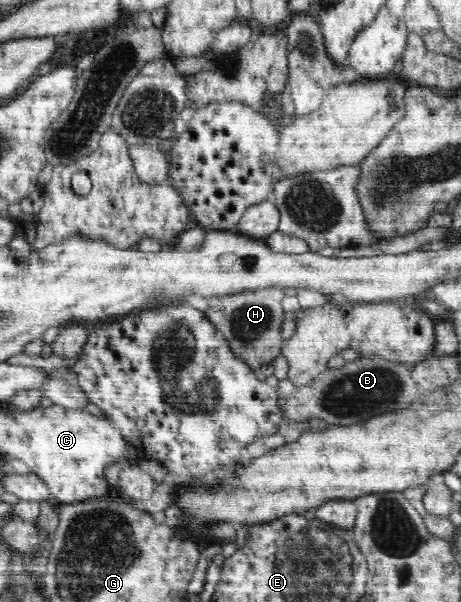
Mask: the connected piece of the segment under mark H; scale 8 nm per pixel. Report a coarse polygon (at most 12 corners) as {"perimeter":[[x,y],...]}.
{"perimeter":[[284,289],[207,298],[206,318],[252,369],[281,354]]}

